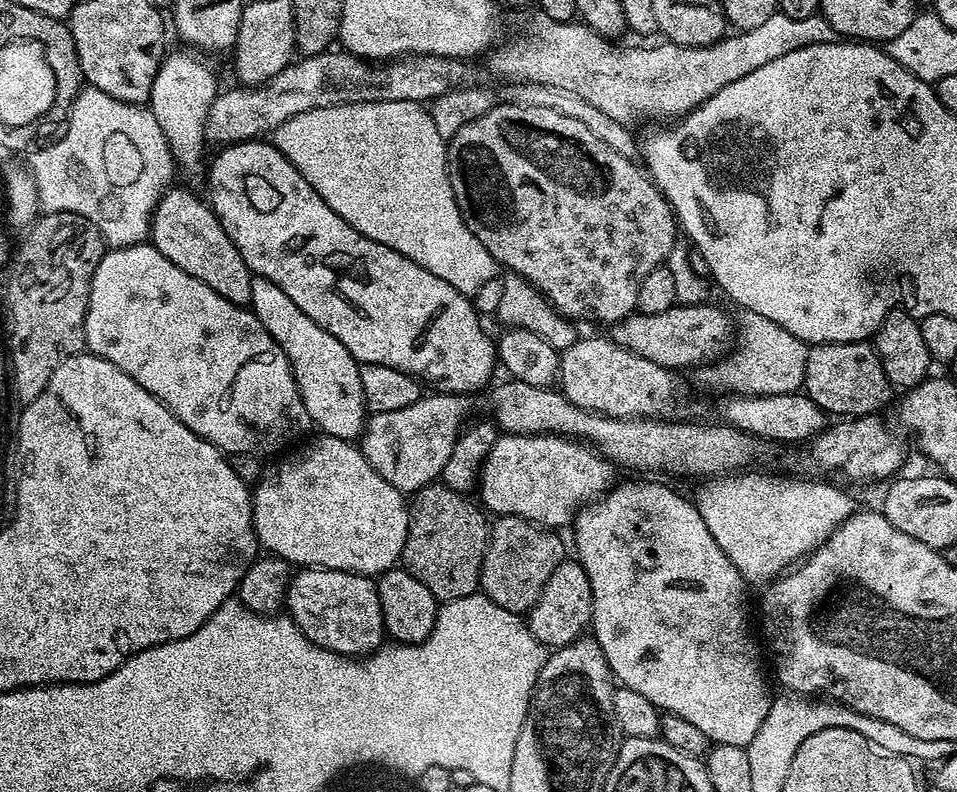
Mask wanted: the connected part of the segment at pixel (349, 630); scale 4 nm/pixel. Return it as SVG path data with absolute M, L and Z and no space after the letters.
M300 570L288 581L286 612L314 643L326 650L341 654L371 654L386 640L382 602L376 597L376 580L362 578L356 572L333 572L331 570Z

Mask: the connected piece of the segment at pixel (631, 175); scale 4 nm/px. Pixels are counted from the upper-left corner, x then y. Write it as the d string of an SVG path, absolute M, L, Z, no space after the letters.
M500 102L500 105L489 107L487 112L483 112L478 118L468 120L462 125L452 139L447 141L448 145L448 177L450 178L450 186L454 190L454 198L458 202L458 210L462 214L462 218L466 222L466 226L474 234L474 238L478 238L478 242L482 242L482 246L486 246L486 250L492 256L493 261L497 265L500 264L504 268L509 268L513 273L513 277L527 281L532 287L540 291L541 296L552 305L555 311L559 312L561 316L573 321L579 322L579 320L601 320L605 326L611 326L617 324L620 320L625 320L628 316L633 315L636 312L636 303L638 302L638 286L642 286L643 279L646 278L646 274L650 274L650 270L661 267L665 263L664 260L672 252L672 247L676 244L676 232L678 236L678 225L676 222L676 216L672 213L672 208L668 205L663 194L660 193L659 188L652 182L651 176L647 171L640 169L637 163L625 158L622 154L618 154L618 150L610 150L610 146L606 146L606 142L602 142L602 138L596 137L591 130L586 126L582 126L582 122L578 122L578 118L566 118L566 114L558 114L558 110L546 110L542 106L522 106L521 104L509 104L507 102Z

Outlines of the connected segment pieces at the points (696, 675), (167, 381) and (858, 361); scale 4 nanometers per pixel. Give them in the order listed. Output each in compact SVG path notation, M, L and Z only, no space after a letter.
M640 479L644 480L628 480L625 484L617 483L609 488L599 500L583 505L576 514L574 556L586 570L586 578L590 578L591 635L598 642L608 663L608 669L623 687L638 690L638 694L642 694L642 698L646 698L661 713L672 712L678 718L686 718L686 722L698 726L698 730L702 730L702 734L706 734L712 744L747 748L754 734L760 732L762 722L768 720L773 705L771 706L772 700L768 697L768 684L764 681L764 664L760 661L760 648L756 645L755 638L748 633L748 624L744 621L748 616L748 608L744 605L744 576L740 573L741 569L738 565L722 550L722 546L714 542L714 534L710 534L706 522L702 522L702 514L689 497L687 500L682 493L659 484L656 481L659 479Z
M145 242L129 248L113 248L105 251L104 257L100 259L94 270L94 278L90 286L88 309L84 319L84 342L87 351L92 355L106 358L106 362L114 362L114 366L118 366L118 370L130 374L130 378L134 378L134 382L138 382L138 386L142 386L142 390L154 394L154 398L161 400L186 427L194 430L194 434L198 434L203 440L210 442L225 454L254 455L266 458L266 456L274 455L275 452L281 451L280 453L283 453L285 451L283 448L287 444L293 443L292 445L295 445L297 443L295 440L307 428L313 427L310 414L306 414L306 406L302 406L302 398L298 394L296 379L290 370L290 362L286 358L286 354L282 354L278 342L274 342L274 338L270 338L266 326L262 326L262 322L258 322L251 307L230 302L226 298L222 298L222 294L210 290L210 286L206 286L206 282L198 282L198 278L190 278L190 274L186 274L186 270L178 270L178 266L174 266L174 262L170 262L170 258L166 258L157 248L153 248L151 243Z
M868 342L811 345L804 367L802 391L825 414L832 415L833 412L836 418L855 418L879 413L879 408L894 395L876 349Z

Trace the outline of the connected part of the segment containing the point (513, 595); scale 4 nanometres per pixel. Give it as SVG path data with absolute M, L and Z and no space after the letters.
M496 516L491 521L488 545L480 571L479 591L502 610L527 614L538 602L546 578L566 559L561 533L532 524L521 516Z

